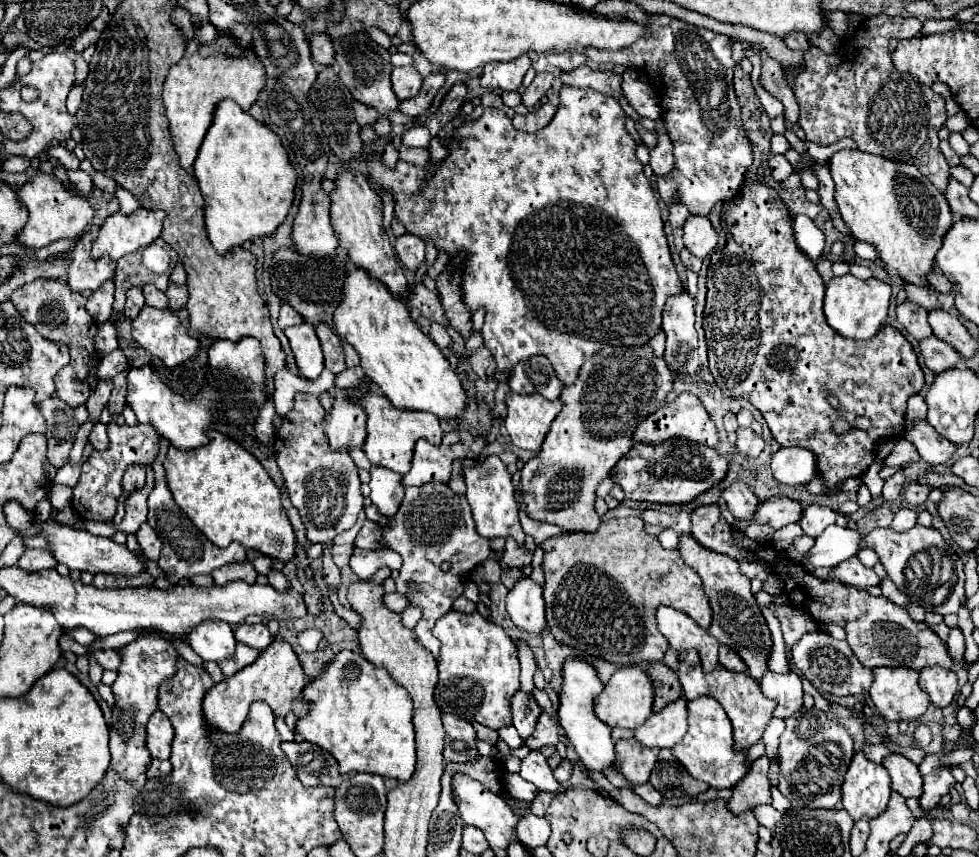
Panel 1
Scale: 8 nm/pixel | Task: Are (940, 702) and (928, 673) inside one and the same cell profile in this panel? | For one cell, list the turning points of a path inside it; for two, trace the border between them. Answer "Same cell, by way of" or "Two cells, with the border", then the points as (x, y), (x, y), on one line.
Same cell, by way of (933, 688)

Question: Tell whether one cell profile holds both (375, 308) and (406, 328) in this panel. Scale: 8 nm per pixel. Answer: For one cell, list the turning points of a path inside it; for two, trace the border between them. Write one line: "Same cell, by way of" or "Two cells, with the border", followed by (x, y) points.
Same cell, by way of (382, 334)

